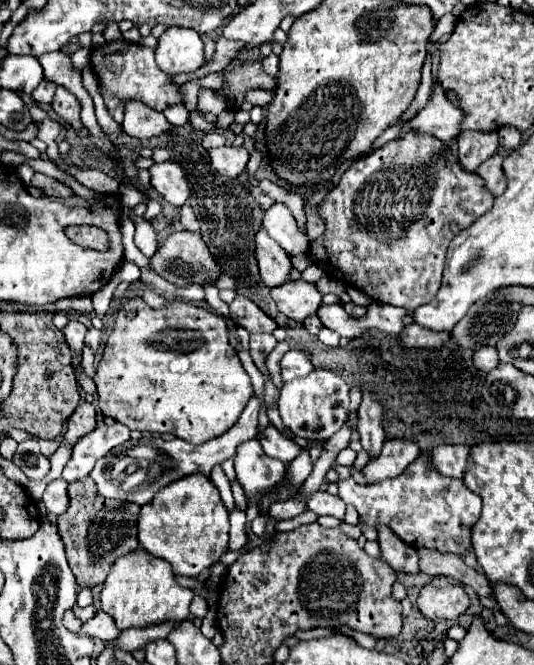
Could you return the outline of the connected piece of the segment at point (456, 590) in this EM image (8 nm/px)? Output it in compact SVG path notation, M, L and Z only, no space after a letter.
M436 576L420 590L416 604L428 620L454 620L468 610L470 602L460 584L448 582L446 576Z

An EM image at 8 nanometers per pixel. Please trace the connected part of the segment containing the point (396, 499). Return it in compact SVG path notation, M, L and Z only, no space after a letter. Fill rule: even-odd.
M422 454L414 466L392 480L360 486L352 478L338 482L340 498L346 504L354 504L360 518L378 528L378 524L390 526L406 544L416 548L432 548L438 552L452 552L464 556L470 548L470 528L480 516L480 496L470 492L462 480L442 478L428 464L428 454Z

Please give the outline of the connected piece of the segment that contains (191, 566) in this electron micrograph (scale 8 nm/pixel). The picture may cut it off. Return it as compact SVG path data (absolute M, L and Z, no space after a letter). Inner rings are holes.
M190 474L186 478L180 478L178 482L172 482L170 486L162 488L154 498L154 502L148 502L142 506L138 516L138 540L144 550L148 550L152 556L168 560L174 568L174 574L180 576L192 576L196 578L200 572L210 568L214 562L220 560L222 554L228 550L228 510L220 498L218 488L212 484L210 478L204 474Z

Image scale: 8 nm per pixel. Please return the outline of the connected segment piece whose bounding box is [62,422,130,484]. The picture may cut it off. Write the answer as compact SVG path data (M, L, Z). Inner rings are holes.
M114 422L112 426L100 424L94 432L86 434L72 452L70 462L66 464L62 478L72 484L76 480L82 480L90 474L90 470L94 468L94 462L102 456L106 456L112 448L124 444L130 438L130 430L118 422Z

